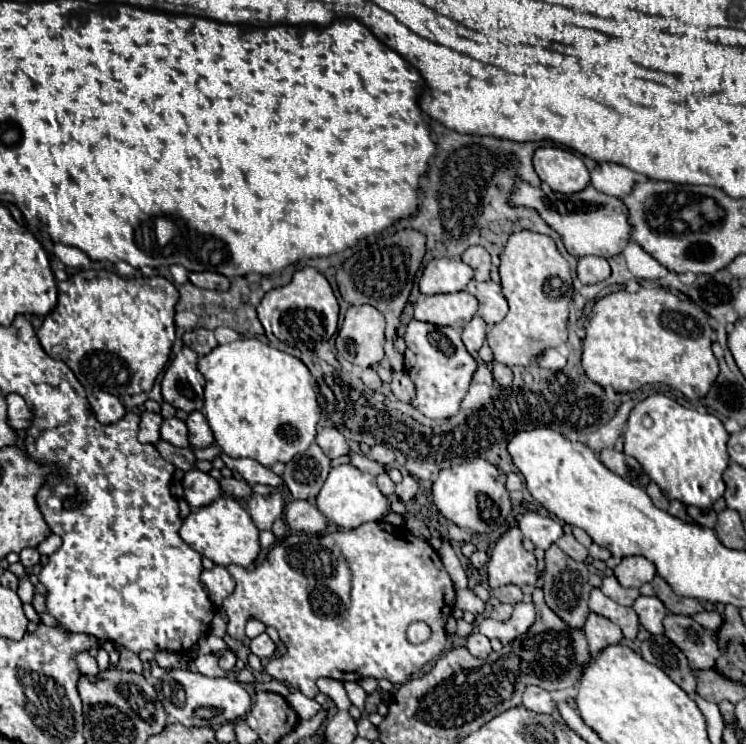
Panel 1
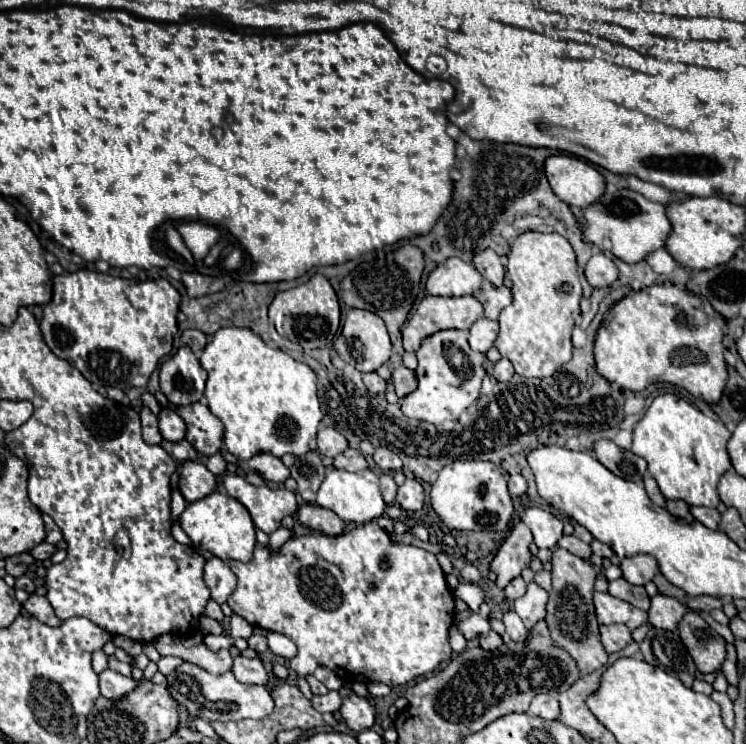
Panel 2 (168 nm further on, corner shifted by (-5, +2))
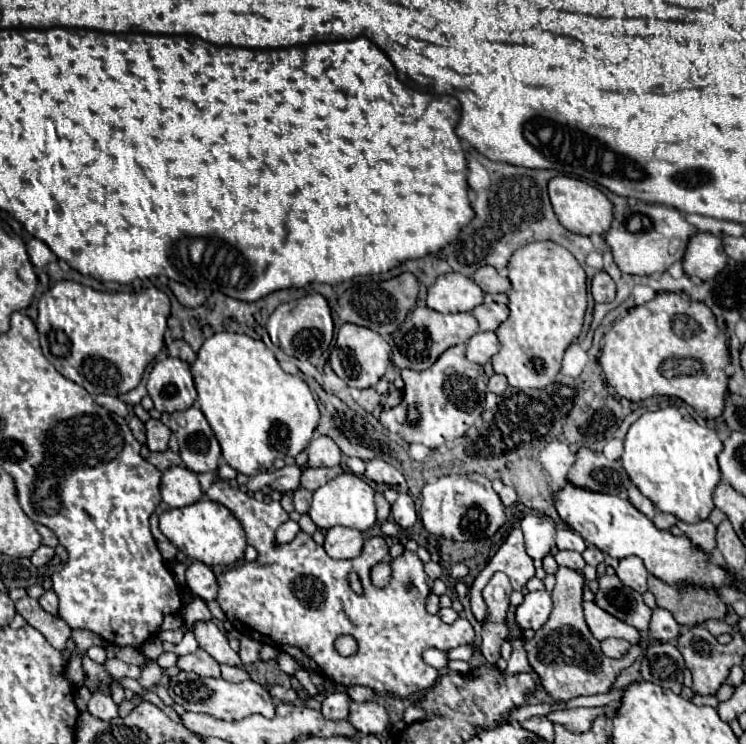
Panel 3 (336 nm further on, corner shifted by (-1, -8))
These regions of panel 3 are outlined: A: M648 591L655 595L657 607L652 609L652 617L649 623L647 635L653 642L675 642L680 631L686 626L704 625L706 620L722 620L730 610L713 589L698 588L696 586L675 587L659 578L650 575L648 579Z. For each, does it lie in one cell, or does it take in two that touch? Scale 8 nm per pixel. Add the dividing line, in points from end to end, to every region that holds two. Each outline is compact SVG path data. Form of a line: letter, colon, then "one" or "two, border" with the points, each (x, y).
A: two, border (657, 607), (668, 609), (684, 626)

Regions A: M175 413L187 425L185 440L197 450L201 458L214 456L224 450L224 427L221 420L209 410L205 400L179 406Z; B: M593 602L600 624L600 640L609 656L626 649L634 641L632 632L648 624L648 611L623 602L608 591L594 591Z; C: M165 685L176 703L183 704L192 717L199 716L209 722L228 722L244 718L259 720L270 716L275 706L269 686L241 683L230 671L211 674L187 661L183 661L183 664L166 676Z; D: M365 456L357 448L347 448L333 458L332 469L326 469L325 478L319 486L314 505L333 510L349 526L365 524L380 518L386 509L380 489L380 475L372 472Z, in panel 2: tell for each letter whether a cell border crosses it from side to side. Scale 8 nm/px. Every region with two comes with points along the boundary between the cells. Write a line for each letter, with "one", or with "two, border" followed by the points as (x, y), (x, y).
A: one
B: two, border (600, 625), (620, 622), (631, 632)
C: one
D: two, border (366, 467), (356, 471), (332, 469)

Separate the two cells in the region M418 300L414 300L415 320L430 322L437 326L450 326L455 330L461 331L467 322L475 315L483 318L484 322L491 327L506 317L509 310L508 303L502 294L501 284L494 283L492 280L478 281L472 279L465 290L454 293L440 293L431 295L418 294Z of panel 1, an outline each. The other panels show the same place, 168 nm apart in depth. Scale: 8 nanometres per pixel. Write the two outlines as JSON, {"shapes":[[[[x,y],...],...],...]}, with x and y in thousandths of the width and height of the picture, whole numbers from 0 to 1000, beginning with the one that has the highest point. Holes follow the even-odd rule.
{"shapes":[[[[633,375],[625,386],[625,391],[638,399],[642,407],[639,423],[658,440],[678,426],[682,417],[681,407],[673,395],[672,382],[660,376],[641,378]]],[[[625,388],[609,394],[560,395],[559,399],[560,403],[555,403],[556,430],[603,438],[614,445],[622,442],[625,434],[639,423],[642,413],[639,401]]]]}

